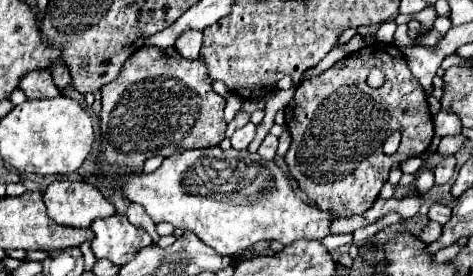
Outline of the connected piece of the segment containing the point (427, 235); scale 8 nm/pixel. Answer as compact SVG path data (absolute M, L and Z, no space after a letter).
M428 222L428 226L420 232L420 240L426 244L432 244L434 240L438 240L442 234L442 224L438 222Z

